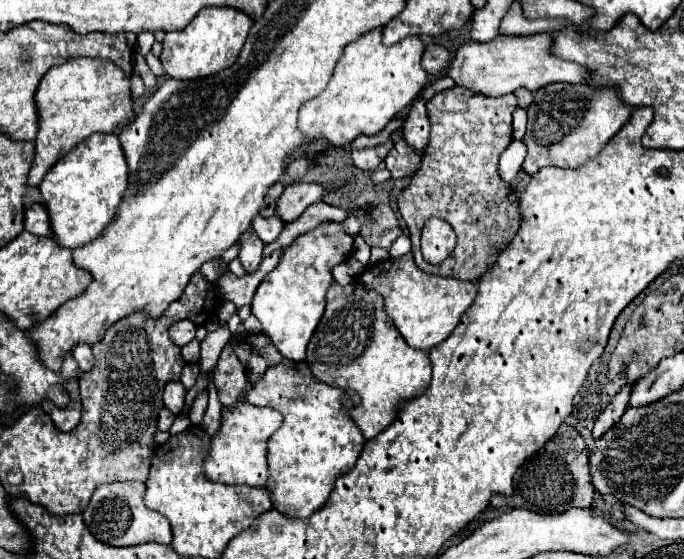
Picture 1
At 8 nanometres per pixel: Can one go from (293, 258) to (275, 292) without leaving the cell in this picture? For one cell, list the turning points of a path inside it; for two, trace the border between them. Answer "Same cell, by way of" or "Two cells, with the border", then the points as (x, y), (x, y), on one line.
Same cell, by way of (275, 290)

